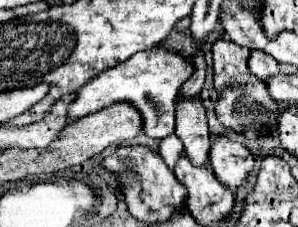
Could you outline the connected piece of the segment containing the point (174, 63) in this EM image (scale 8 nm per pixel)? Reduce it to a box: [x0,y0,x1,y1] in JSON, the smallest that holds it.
[68,47,194,141]

